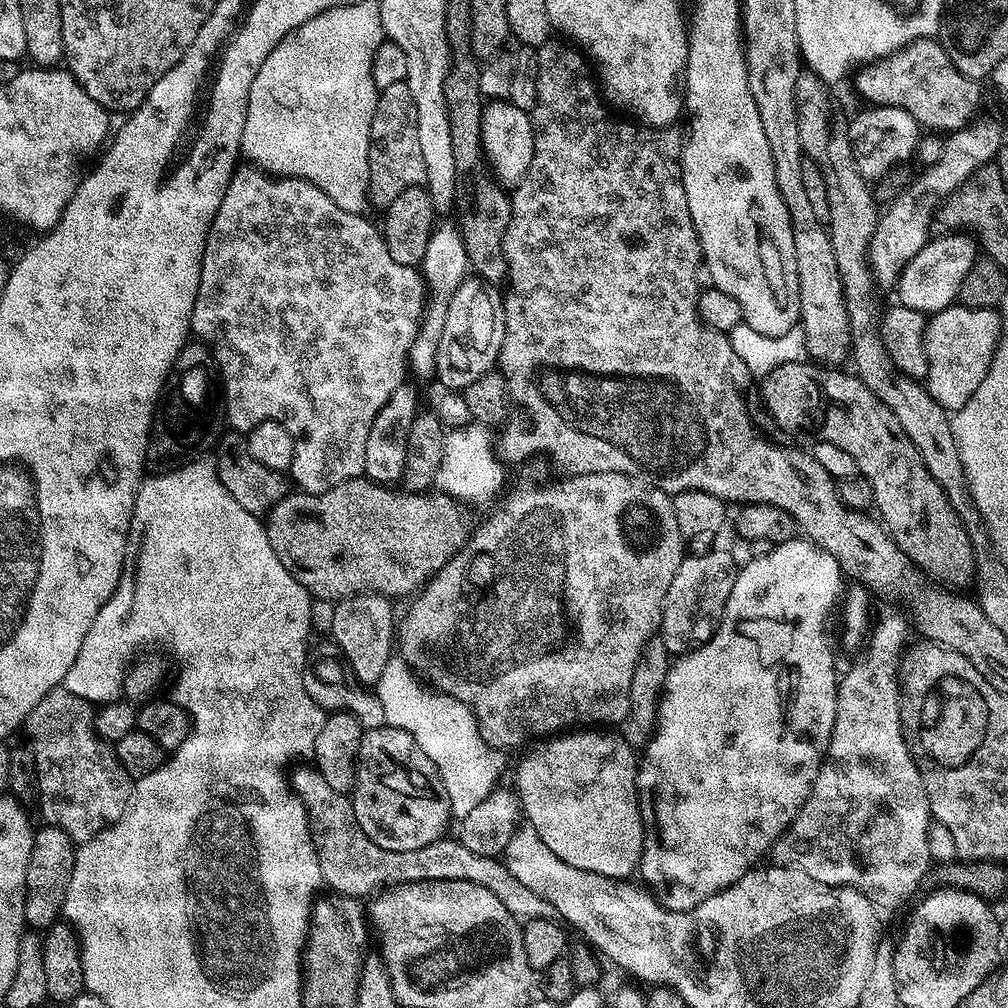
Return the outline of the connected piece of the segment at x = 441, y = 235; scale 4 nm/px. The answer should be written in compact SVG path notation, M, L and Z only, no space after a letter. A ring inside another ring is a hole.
M441 219L433 227L430 234L430 246L426 246L422 275L426 283L430 299L427 301L423 320L419 321L416 329L416 338L408 351L408 361L413 373L420 376L431 377L436 370L436 355L438 354L438 342L442 338L442 329L446 327L446 310L454 290L469 275L470 265L466 254L466 242L460 233L459 223L451 224L450 221Z

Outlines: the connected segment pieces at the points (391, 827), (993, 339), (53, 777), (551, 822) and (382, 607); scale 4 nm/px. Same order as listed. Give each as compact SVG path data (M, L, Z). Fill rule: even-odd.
M370 728L361 735L356 755L356 784L352 787L350 799L358 826L362 826L366 838L382 846L382 850L418 850L418 846L430 846L430 842L447 833L444 831L448 828L450 813L442 778L434 762L426 758L426 750L422 750L422 746L418 746L418 742L414 742L414 738L401 728Z
M959 302L935 313L927 321L923 350L923 355L928 356L926 387L928 393L949 413L954 414L966 406L966 402L970 402L970 394L974 394L982 378L986 378L1001 331L1000 314L996 308L969 308Z
M62 686L55 688L30 710L27 728L36 742L36 791L43 823L62 829L77 846L117 824L131 805L134 781L122 770L113 745L97 736L93 705Z
M568 730L563 734L553 735L551 738L544 738L535 746L529 747L520 765L516 768L516 784L514 791L520 798L520 807L525 821L535 830L538 838L562 858L570 866L578 866L578 870L590 870L594 874L602 874L611 880L628 880L631 872L635 873L640 867L640 859L644 853L644 819L640 813L640 791L636 785L636 773L638 771L638 752L631 744L624 741L623 735L616 736L612 730Z
M363 592L360 596L345 596L333 607L336 609L332 612L332 636L340 647L339 655L346 661L351 675L368 686L376 685L378 678L382 678L382 670L386 670L386 662L394 656L398 624L395 619L392 621L392 604L389 597Z

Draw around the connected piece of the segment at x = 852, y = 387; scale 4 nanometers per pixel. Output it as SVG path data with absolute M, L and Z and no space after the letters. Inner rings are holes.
M799 360L798 362L786 362L782 366L778 366L774 370L770 370L767 376L759 381L760 396L764 399L764 408L772 415L772 420L784 432L809 432L810 435L816 436L817 441L825 440L834 446L838 446L842 450L846 450L846 454L850 454L850 458L854 458L856 463L857 473L861 477L868 480L870 486L873 488L873 498L875 500L874 508L878 513L879 519L882 521L885 528L888 530L888 535L898 547L902 549L905 557L909 561L914 560L918 565L929 568L936 576L942 576L949 580L952 584L967 585L972 579L972 544L968 540L963 525L957 519L955 512L952 509L952 504L948 501L948 496L945 495L939 483L930 474L930 470L926 470L926 466L922 462L922 458L918 454L918 450L914 446L914 442L910 442L910 438L906 434L906 430L902 430L902 422L898 422L898 418L894 418L894 410L890 410L890 406L886 406L879 398L867 388L860 380L860 377L853 374L851 371L840 372L844 370L835 370L833 367L821 366L816 362L805 362Z

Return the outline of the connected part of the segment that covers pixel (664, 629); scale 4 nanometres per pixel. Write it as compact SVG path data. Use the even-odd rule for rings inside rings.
M713 550L685 555L684 561L678 566L678 574L674 574L674 582L670 582L670 590L666 590L658 633L658 639L666 646L669 654L679 658L693 652L715 634L726 610L730 590L734 590L737 571L738 564L732 561L728 552Z

